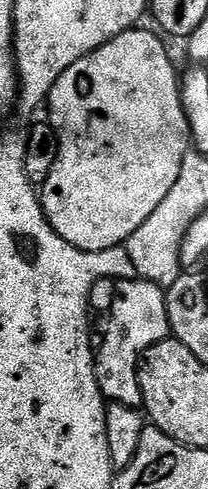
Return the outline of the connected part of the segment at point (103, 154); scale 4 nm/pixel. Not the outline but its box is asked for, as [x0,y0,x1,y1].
[41,26,191,252]

